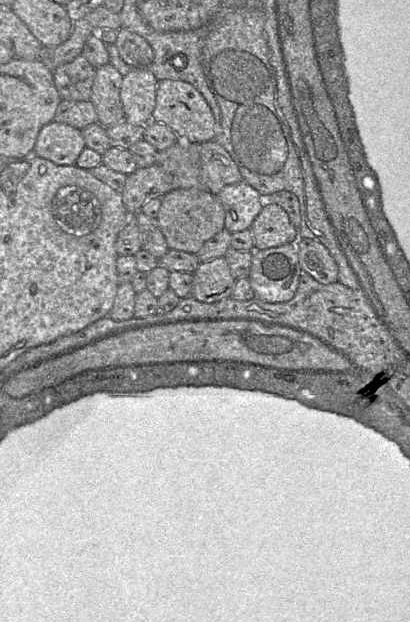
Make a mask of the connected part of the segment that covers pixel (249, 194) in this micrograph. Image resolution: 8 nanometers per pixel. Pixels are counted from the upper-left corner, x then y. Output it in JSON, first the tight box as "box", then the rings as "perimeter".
{"box":[218,181,264,233],"perimeter":[[[245,181],[225,186],[218,194],[225,209],[225,227],[230,233],[251,229],[263,208],[264,198]]]}

